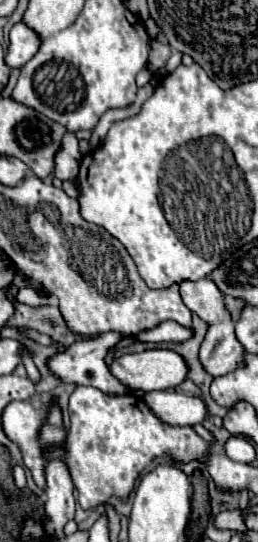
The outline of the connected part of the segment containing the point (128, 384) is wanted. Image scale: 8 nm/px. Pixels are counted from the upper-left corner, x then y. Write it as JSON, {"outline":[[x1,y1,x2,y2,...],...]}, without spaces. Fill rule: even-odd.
{"outline":[[148,349,144,353,128,353,112,361,110,373,128,391,164,391,186,379,188,367,184,359,168,349]]}

